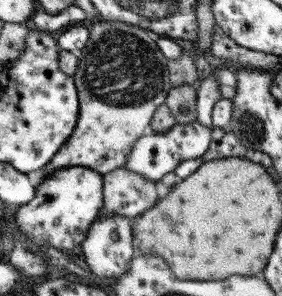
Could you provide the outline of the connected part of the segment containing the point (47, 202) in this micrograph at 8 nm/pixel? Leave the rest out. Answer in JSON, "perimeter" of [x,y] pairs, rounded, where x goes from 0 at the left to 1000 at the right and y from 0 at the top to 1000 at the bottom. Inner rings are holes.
{"perimeter":[[[291,561],[195,571],[149,601],[106,686],[64,699],[57,760],[135,838],[255,848],[305,811],[316,770],[362,709],[369,591]]]}

